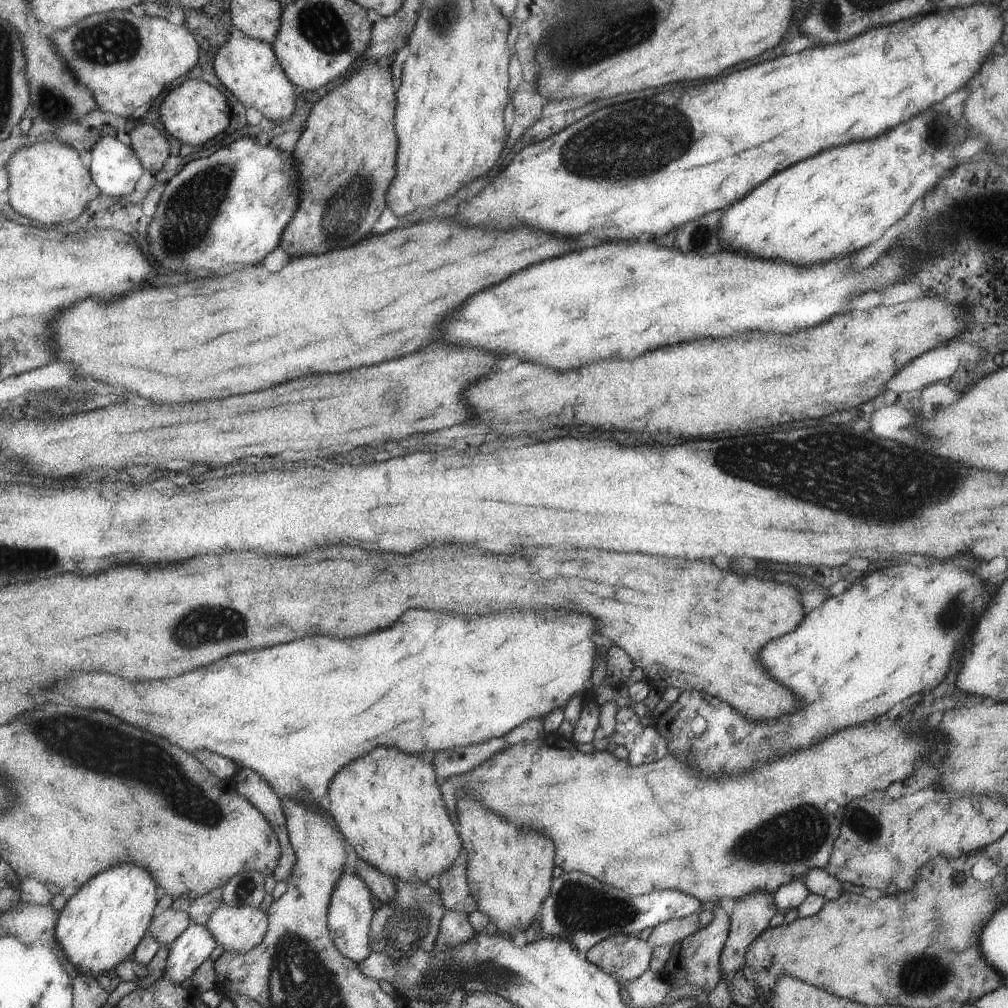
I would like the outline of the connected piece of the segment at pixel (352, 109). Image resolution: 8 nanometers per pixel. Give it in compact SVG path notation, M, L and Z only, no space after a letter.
M371 62L361 72L351 74L351 80L345 82L339 90L325 96L319 104L315 104L307 128L297 144L293 160L297 162L297 170L301 172L301 208L283 232L281 246L289 258L321 254L335 248L347 248L373 232L373 226L381 218L387 208L385 194L389 194L391 182L397 176L397 116L399 94L395 92L391 78L391 62Z

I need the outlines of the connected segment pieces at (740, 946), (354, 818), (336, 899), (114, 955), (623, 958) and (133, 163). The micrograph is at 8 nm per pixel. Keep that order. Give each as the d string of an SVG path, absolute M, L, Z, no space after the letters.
M751 892L749 896L743 896L741 900L735 900L731 910L731 928L729 936L725 940L725 946L721 950L721 974L727 976L727 980L745 966L745 952L749 944L767 928L769 920L779 912L775 904L775 894L771 892Z
M379 746L373 752L347 764L331 782L329 814L357 854L375 864L389 876L409 882L427 882L431 876L447 872L463 854L465 842L453 820L449 820L443 788L437 782L439 772L429 754L409 754L401 748Z
M355 872L353 874L343 874L337 890L335 890L335 896L331 900L331 912L329 912L329 928L335 936L335 942L339 946L339 950L355 960L355 962L363 962L367 960L375 950L373 950L373 942L371 942L371 934L373 934L373 920L375 920L375 906L373 906L373 890L371 886L361 878L357 876Z
M119 864L89 880L81 890L71 892L69 906L57 926L57 936L71 958L85 974L99 974L123 964L149 936L153 912L163 888L151 872L139 864Z
M617 934L597 942L591 950L585 952L585 958L607 970L617 980L629 982L649 970L653 948L655 946L639 940L637 936Z
M113 136L101 138L93 150L93 182L101 190L101 198L127 198L135 194L135 186L141 180L145 166L139 152L133 146L125 146Z

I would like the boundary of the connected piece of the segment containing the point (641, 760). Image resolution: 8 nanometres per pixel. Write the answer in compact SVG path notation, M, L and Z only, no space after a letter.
M619 708L615 714L615 730L611 746L625 746L627 760L633 766L661 760L667 752L667 738L655 726L641 726L639 718L629 708Z

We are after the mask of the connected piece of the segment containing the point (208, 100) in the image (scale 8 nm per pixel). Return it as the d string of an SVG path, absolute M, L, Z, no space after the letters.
M187 80L185 84L177 86L161 104L159 114L161 114L161 124L173 138L195 146L213 140L217 134L225 132L231 124L231 106L227 96L203 80Z

